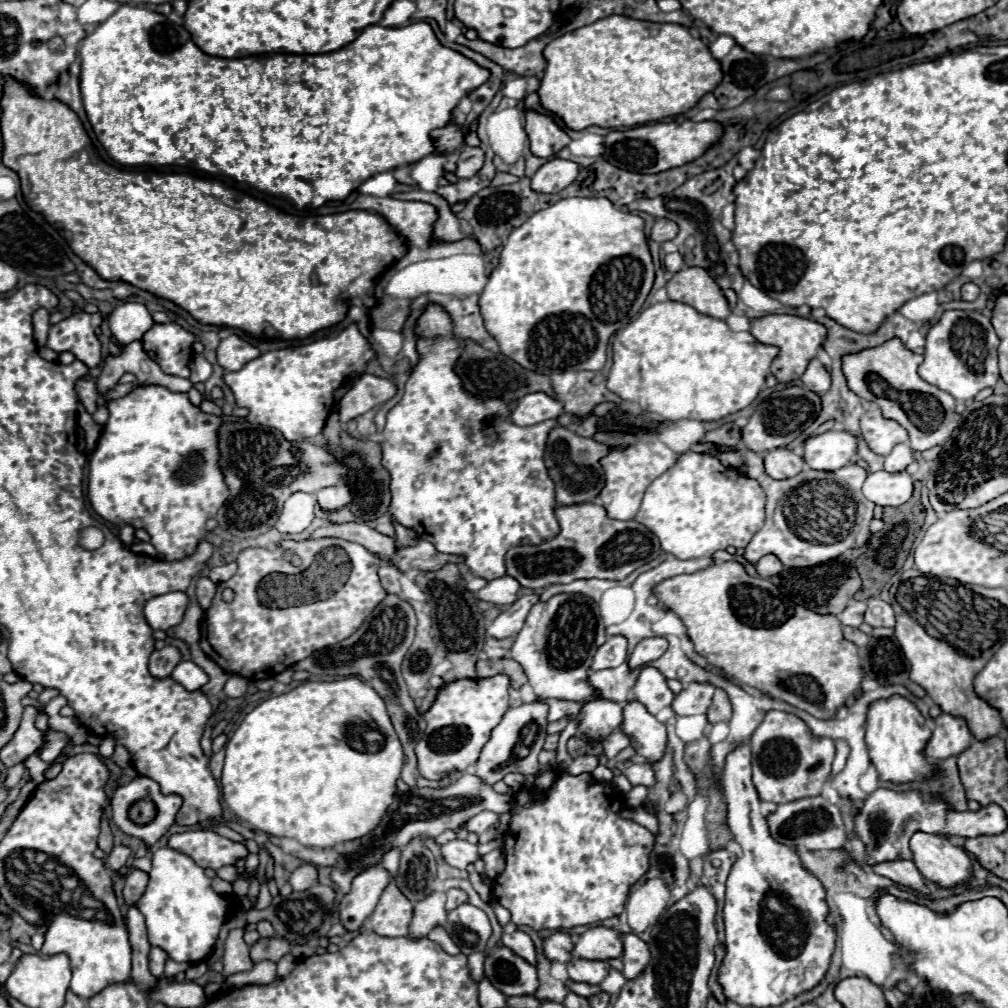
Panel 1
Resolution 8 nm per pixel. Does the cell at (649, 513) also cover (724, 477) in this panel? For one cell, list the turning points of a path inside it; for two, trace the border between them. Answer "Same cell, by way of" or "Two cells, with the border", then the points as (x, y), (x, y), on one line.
Same cell, by way of (697, 516), (708, 514), (712, 493)

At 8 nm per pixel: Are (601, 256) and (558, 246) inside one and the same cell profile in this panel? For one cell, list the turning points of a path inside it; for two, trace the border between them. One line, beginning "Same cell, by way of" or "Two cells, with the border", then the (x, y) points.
Same cell, by way of (600, 257)

